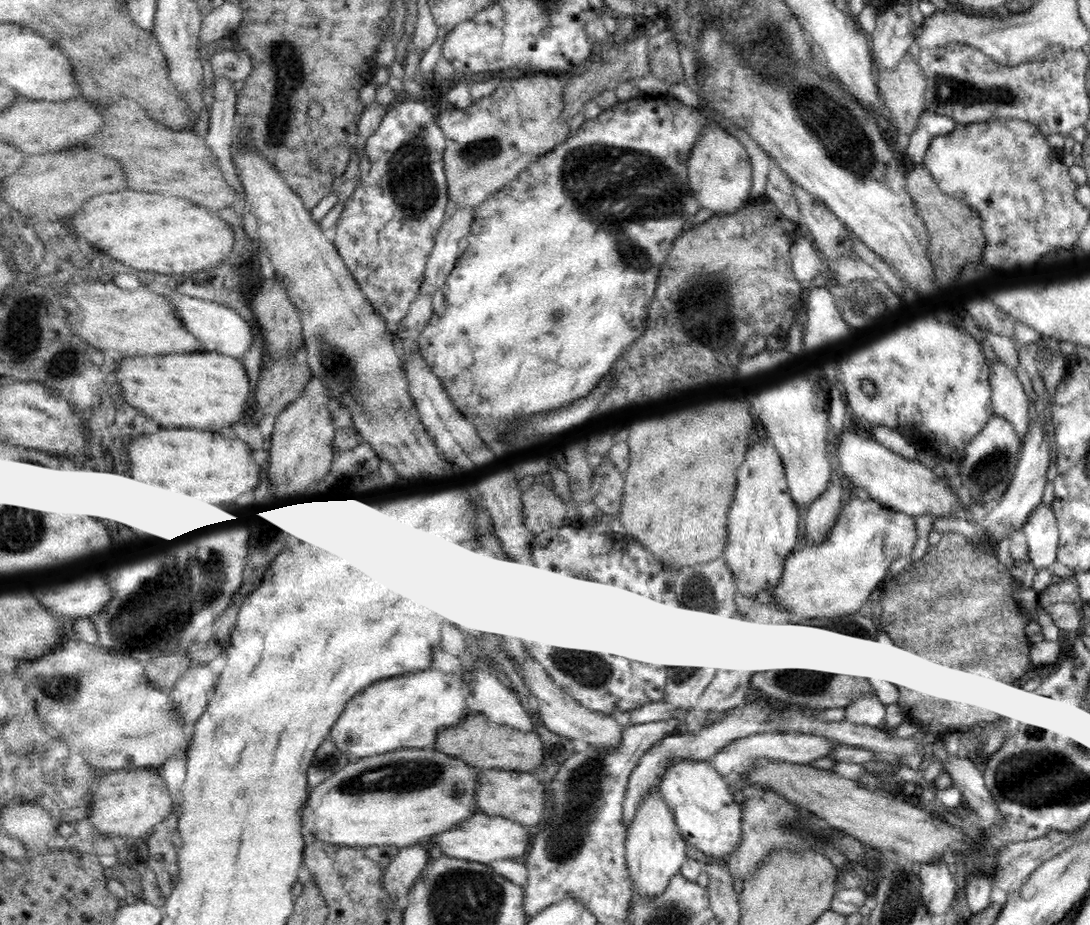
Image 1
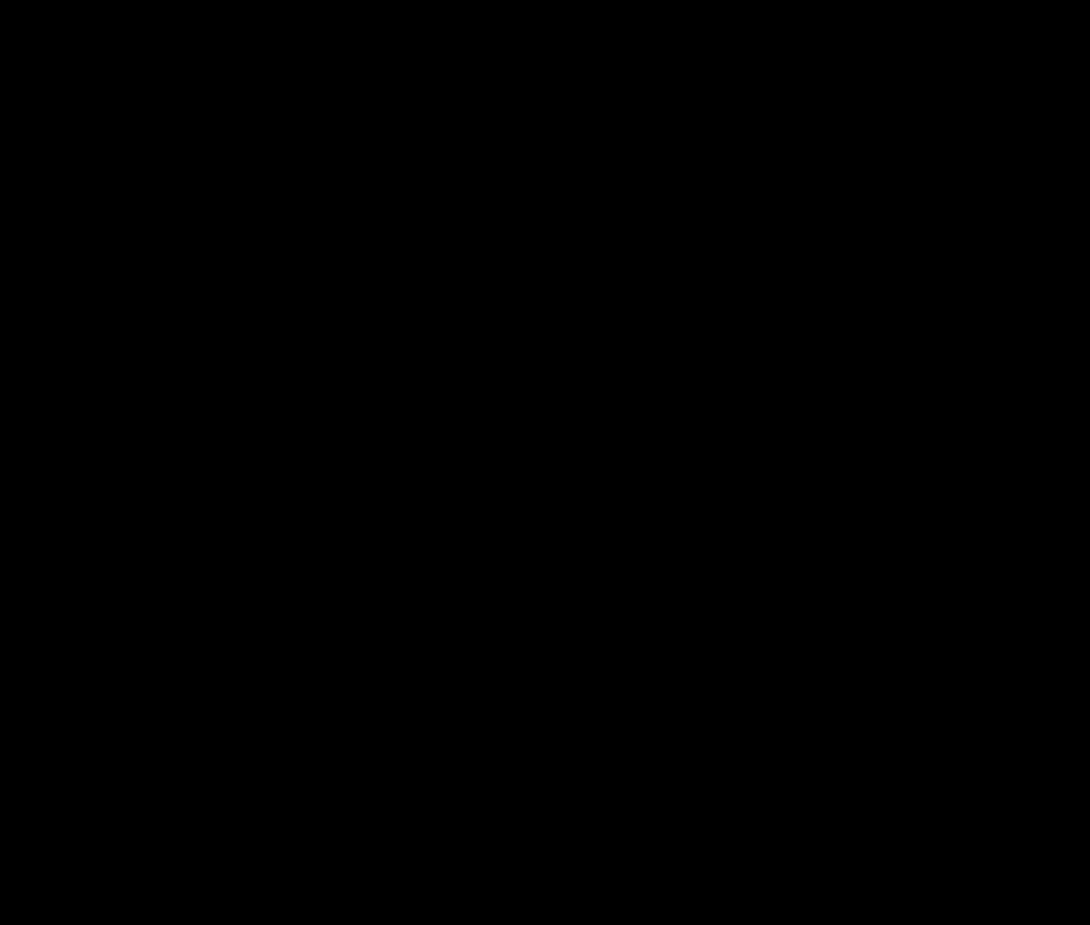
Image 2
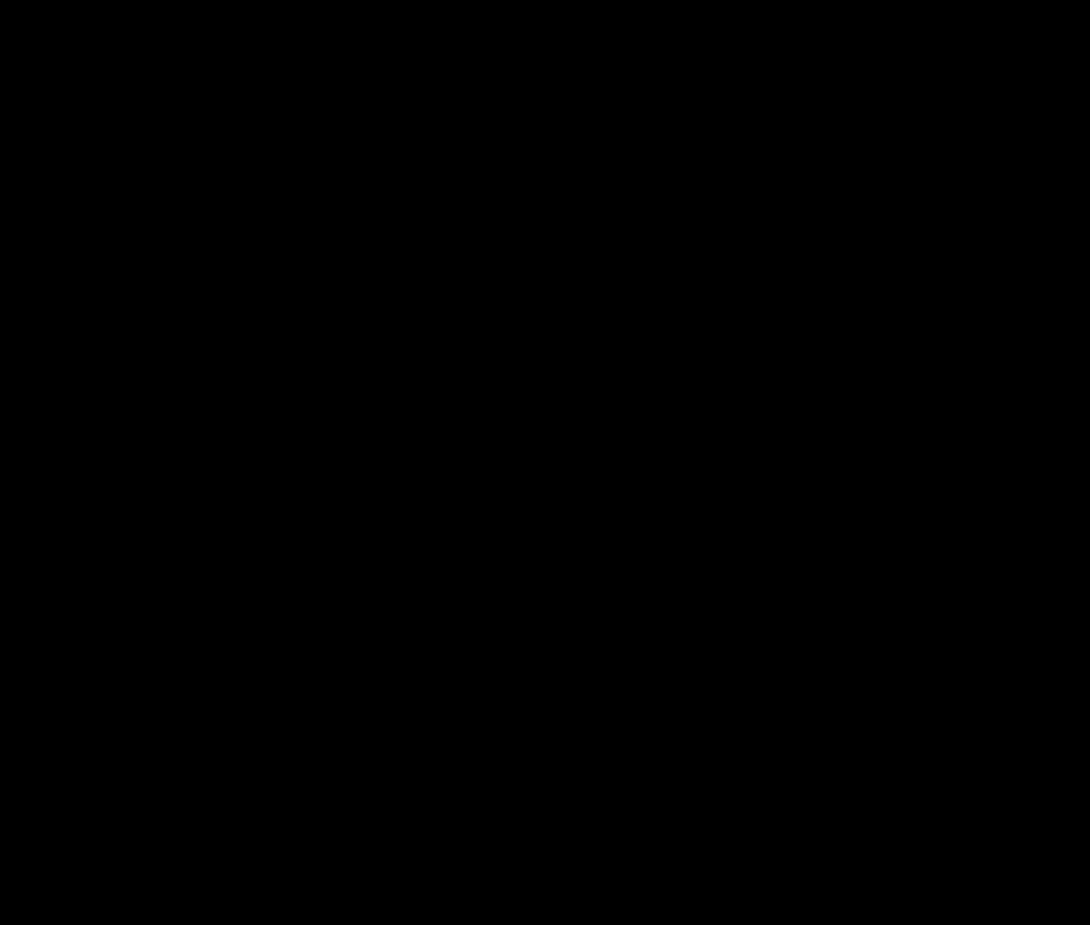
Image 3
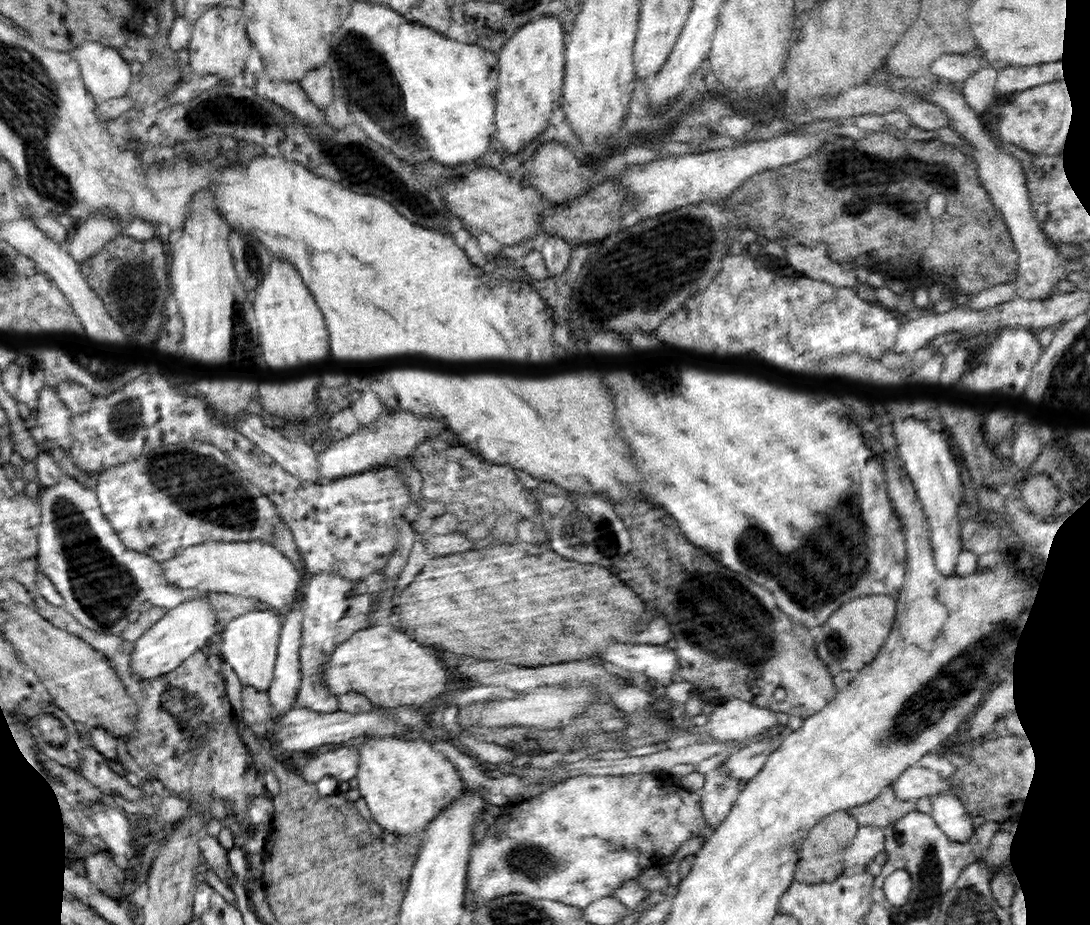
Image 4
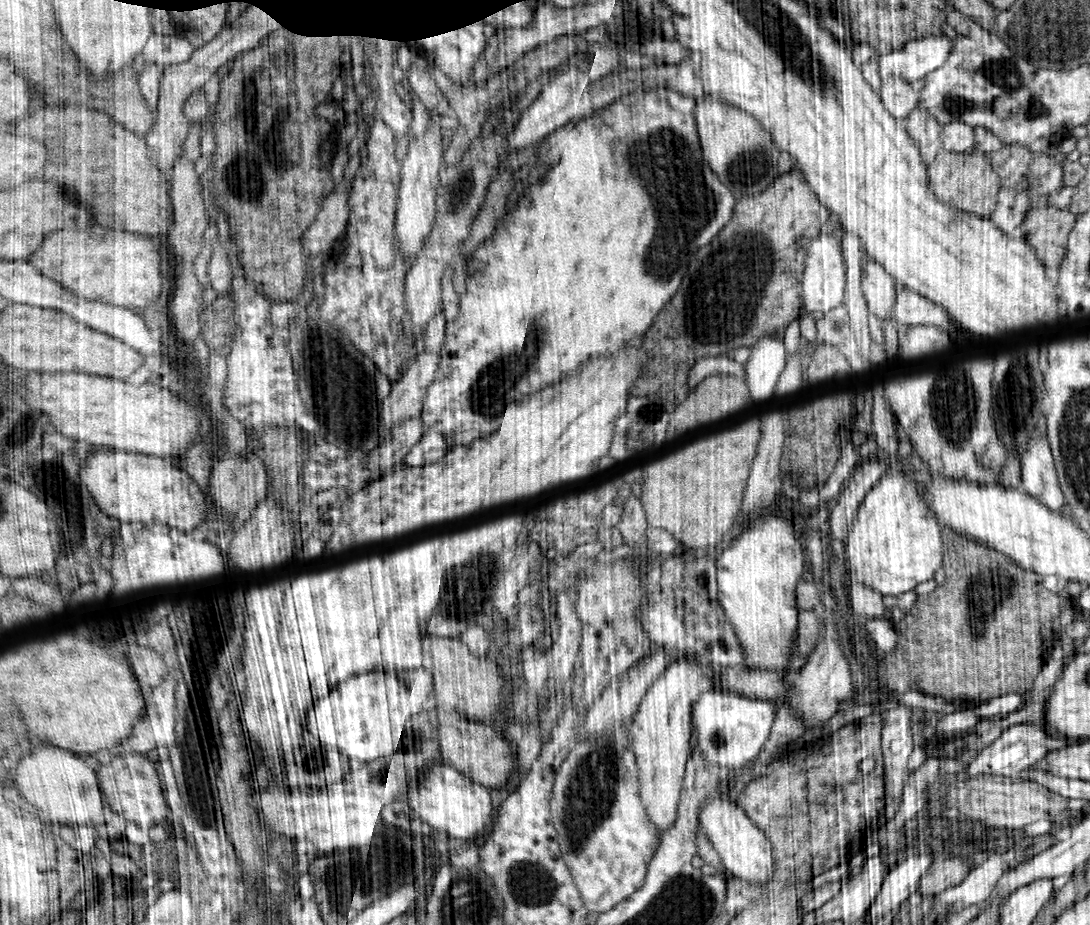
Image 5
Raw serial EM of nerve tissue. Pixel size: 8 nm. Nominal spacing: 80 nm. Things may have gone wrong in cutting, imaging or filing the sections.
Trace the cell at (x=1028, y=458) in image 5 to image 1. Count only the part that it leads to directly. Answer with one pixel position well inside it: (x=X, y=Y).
(x=1041, y=531)

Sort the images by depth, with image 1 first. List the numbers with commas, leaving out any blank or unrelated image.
1, 4, 5

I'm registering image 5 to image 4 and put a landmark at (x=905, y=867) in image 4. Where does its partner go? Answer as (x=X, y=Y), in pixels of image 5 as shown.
(x=986, y=100)

